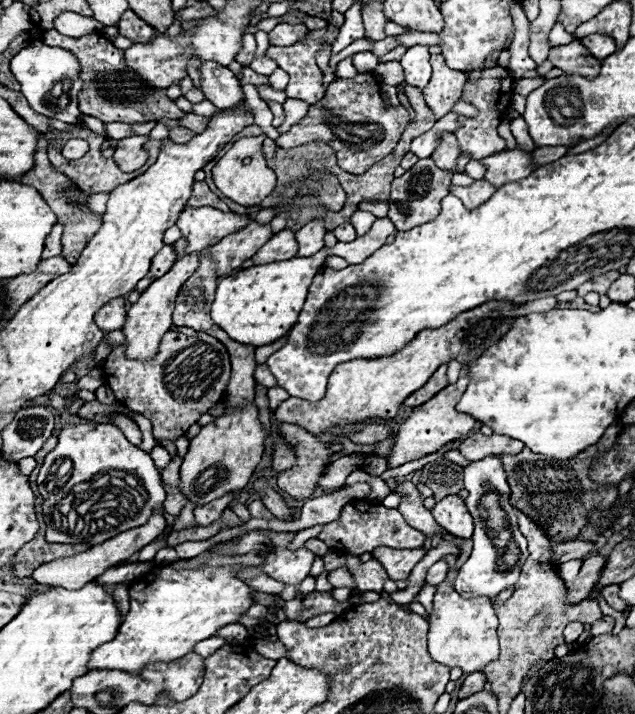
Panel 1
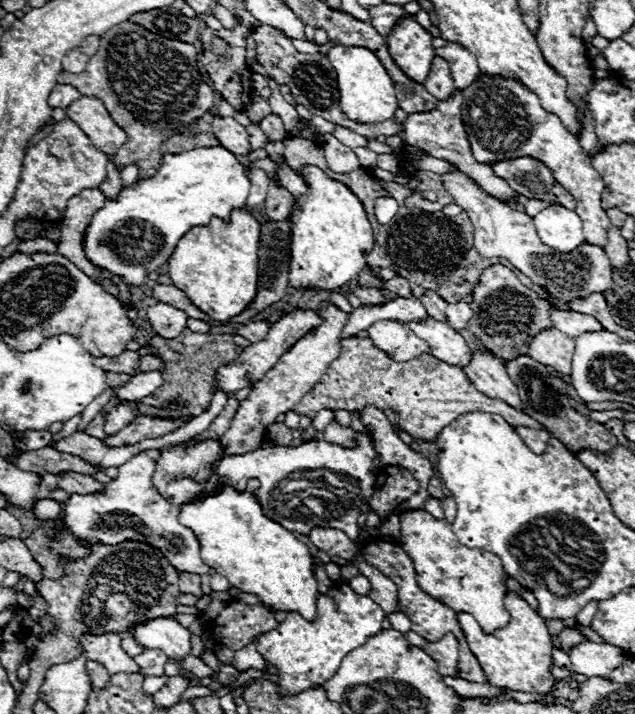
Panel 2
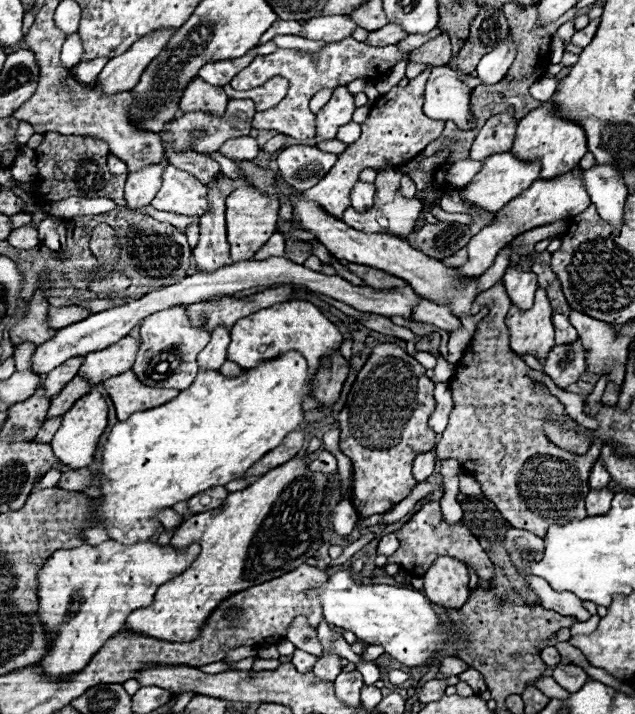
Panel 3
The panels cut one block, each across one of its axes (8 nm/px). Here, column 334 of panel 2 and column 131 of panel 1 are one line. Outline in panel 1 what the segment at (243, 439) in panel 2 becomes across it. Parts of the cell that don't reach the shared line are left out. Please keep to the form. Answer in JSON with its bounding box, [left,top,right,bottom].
[124,252,200,360]

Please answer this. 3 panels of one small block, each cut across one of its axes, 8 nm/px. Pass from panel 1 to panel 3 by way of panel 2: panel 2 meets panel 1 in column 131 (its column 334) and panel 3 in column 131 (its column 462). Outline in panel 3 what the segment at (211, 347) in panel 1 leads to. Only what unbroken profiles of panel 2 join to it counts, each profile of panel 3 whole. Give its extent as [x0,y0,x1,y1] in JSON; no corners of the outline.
[104,370,178,420]

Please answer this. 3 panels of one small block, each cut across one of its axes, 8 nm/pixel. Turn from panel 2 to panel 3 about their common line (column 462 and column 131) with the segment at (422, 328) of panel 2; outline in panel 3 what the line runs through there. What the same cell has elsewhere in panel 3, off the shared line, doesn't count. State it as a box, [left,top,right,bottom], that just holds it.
[76,336,140,386]

